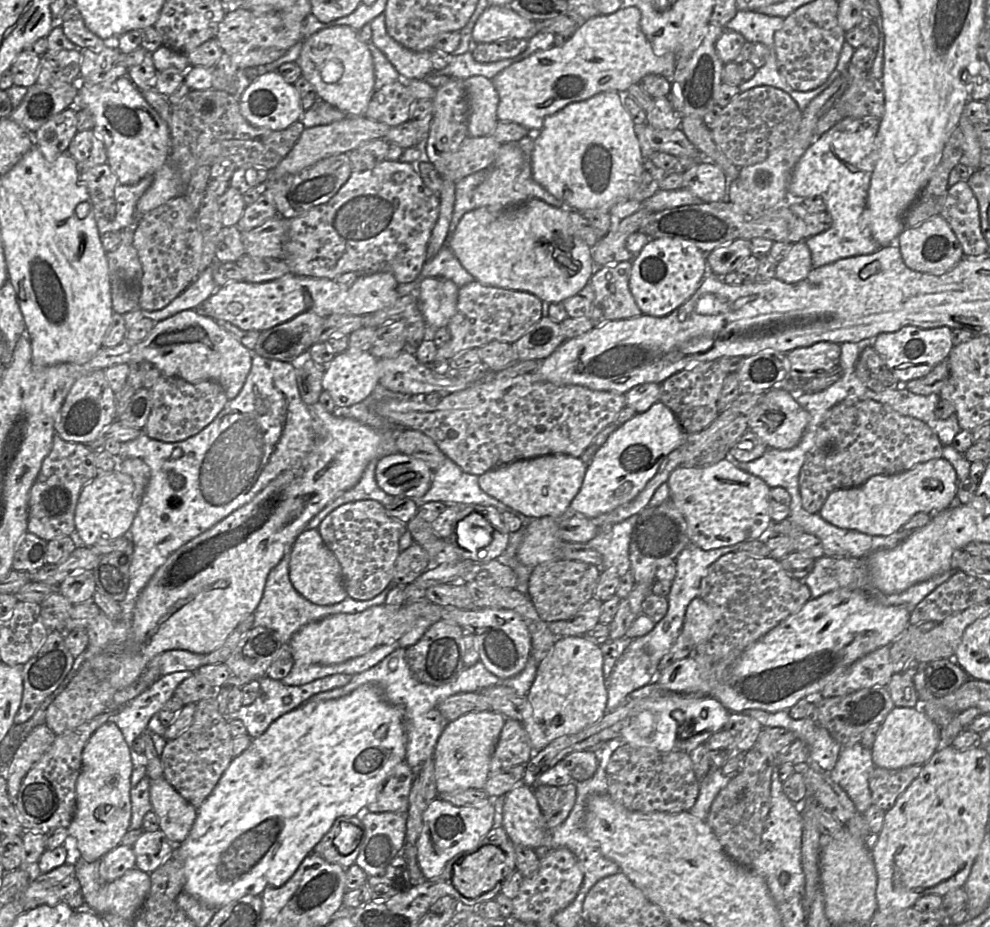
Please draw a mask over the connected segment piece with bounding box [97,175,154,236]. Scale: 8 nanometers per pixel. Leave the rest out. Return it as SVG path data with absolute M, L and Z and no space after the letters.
M148 175L135 185L119 184L115 189L116 216L114 220L105 217L97 219L100 235L108 232L132 229L136 220L136 205L141 196L152 185L154 175Z

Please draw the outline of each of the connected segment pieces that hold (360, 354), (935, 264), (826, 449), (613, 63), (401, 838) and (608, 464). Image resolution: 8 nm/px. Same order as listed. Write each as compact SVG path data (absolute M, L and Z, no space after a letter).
M347 348L347 350L335 354L324 368L322 387L330 394L337 407L348 407L367 398L379 385L379 379L378 359L376 357L369 351Z
M934 215L918 226L904 228L895 245L899 247L906 266L921 273L944 274L965 257L955 233L940 215Z
M871 399L842 401L825 414L817 430L814 445L801 467L799 488L802 507L808 513L818 513L831 492L859 486L874 475L893 475L918 464L942 458L943 446L938 436L926 423L901 415L888 405Z
M625 4L614 13L598 15L587 20L575 30L564 45L537 51L502 70L492 79L499 95L497 108L499 121L519 123L530 129L529 136L535 138L545 118L570 103L586 100L605 91L626 91L648 74L661 75L673 82L677 63L676 54L668 52L661 56L656 55L651 43L641 30L640 21L640 10L632 4Z
M363 807L356 815L364 825L364 838L356 863L368 876L385 873L406 844L408 813L369 812Z
M661 401L646 412L636 413L597 450L569 506L570 512L595 518L634 499L654 477L667 455L684 442L686 434L674 413Z

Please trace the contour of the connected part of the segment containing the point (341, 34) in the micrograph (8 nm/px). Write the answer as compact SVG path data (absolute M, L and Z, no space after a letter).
M349 26L322 29L303 41L296 61L302 76L314 87L318 98L349 116L365 116L375 93L373 57L368 45L361 41L358 31Z

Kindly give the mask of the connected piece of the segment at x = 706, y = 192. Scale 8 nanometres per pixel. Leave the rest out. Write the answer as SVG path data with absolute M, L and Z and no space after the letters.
M711 161L692 166L683 173L683 186L702 203L724 200L728 196L728 179L724 171Z

